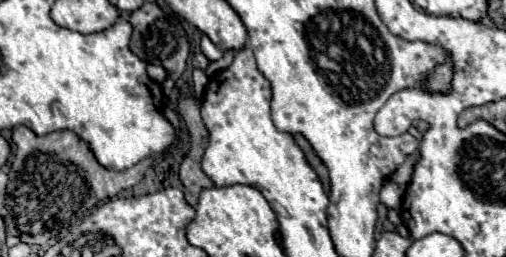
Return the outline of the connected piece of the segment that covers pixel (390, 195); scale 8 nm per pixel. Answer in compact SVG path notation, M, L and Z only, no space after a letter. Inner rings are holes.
M386 181L380 191L380 203L386 205L388 209L400 209L400 201L402 201L402 189L396 183Z

